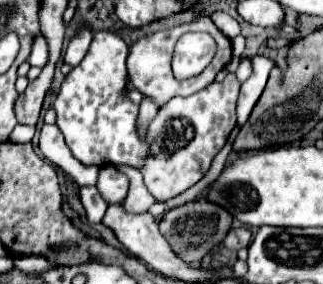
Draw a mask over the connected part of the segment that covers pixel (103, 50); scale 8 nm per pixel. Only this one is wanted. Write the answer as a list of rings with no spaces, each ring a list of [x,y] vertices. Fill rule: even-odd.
[[[109,31],[95,33],[91,47],[83,61],[71,69],[65,77],[53,109],[57,113],[57,127],[65,135],[65,141],[73,155],[85,165],[133,165],[143,173],[145,187],[155,197],[149,213],[159,219],[167,209],[167,201],[187,191],[195,185],[211,167],[213,157],[225,145],[229,133],[233,131],[235,103],[239,97],[239,81],[235,73],[229,73],[223,83],[213,83],[207,89],[189,95],[189,97],[173,97],[167,105],[163,105],[149,125],[147,137],[139,141],[135,133],[135,119],[139,107],[121,95],[127,84],[126,59],[129,47],[125,41]],[[175,117],[183,117],[191,121],[193,139],[175,153],[167,153],[163,149],[163,137],[167,137],[167,121],[175,121]]]

